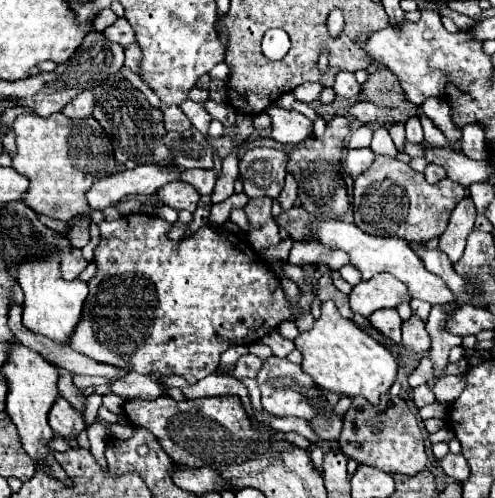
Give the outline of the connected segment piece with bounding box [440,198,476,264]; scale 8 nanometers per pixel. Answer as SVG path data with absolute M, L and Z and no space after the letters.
M462 198L458 206L454 208L446 232L440 236L440 250L450 258L450 262L458 262L470 232L474 230L474 220L476 220L476 208L470 198Z

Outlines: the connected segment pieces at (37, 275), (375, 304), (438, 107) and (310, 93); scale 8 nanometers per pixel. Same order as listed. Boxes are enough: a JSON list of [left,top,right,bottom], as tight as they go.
[[18,258,88,346],[350,274,410,316],[420,98,460,140],[292,82,324,102]]

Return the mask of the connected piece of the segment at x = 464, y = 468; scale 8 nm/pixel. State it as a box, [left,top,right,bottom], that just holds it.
[440,454,470,482]

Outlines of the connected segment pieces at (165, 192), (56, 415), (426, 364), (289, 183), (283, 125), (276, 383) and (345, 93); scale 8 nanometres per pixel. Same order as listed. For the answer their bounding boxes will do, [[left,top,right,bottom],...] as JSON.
[[156,180,200,212],[48,396,86,438],[408,356,434,388],[278,174,298,210],[268,106,312,144],[256,356,340,420],[334,70,360,98]]

